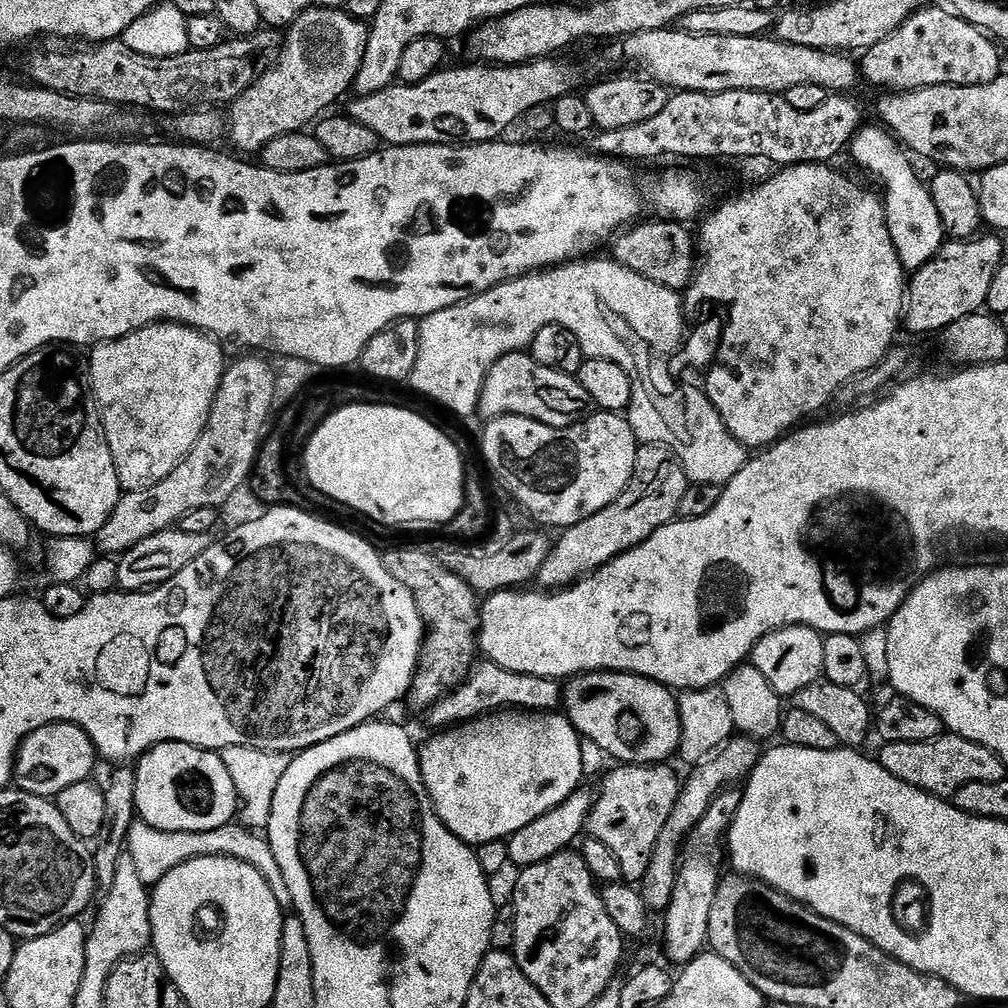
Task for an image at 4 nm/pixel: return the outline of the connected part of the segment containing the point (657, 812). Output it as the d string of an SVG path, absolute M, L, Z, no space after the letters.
M667 763L620 764L599 781L600 796L598 792L593 799L586 832L591 839L607 846L614 853L614 858L618 858L625 881L639 882L646 870L650 870L650 858L654 858L658 834L662 834L662 826L666 826L670 810L674 810L680 797L681 777L676 777L675 770L668 767L672 766Z

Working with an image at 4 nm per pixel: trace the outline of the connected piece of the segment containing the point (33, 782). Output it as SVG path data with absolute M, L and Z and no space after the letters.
M47 724L31 732L20 745L14 782L19 791L53 799L67 786L89 779L96 760L97 750L86 730L77 724Z

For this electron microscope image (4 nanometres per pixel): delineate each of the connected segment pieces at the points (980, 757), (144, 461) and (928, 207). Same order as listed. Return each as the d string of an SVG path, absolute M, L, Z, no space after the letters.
M945 734L930 742L894 742L881 749L880 765L894 778L941 798L955 797L958 789L970 782L998 782L1006 776L1006 765L990 749L961 736Z
M161 322L158 324L149 324L146 328L140 328L137 332L132 332L129 336L123 336L121 340L110 340L103 344L97 344L91 349L92 368L90 364L90 383L92 391L98 397L98 407L100 409L100 421L104 424L104 433L108 439L108 445L114 458L116 473L120 479L120 486L124 492L133 492L154 486L158 482L165 480L175 468L190 454L194 442L202 434L202 430L208 425L208 415L212 409L213 402L216 401L216 395L220 389L220 383L224 377L226 359L224 352L216 344L217 341L211 335L205 334L197 329L187 327L182 324L171 322Z
M861 127L852 138L851 152L858 165L882 182L887 229L894 242L894 250L898 250L898 258L905 270L909 273L917 272L919 268L926 266L926 262L933 260L946 243L942 218L938 214L938 206L934 206L931 187L925 181L924 184L920 181L920 176L912 165L913 157L904 145L883 127Z

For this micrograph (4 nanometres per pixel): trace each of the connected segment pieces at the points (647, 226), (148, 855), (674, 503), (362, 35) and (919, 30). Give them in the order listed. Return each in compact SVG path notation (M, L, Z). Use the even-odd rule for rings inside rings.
M648 218L643 222L625 227L611 241L611 259L634 270L634 274L642 274L642 278L650 282L658 282L658 286L666 286L678 293L683 293L692 283L698 267L697 241L693 233L691 236L684 228L687 227L683 223L659 218Z
M137 818L128 831L126 854L138 869L138 878L142 878L142 882L149 886L155 886L166 873L174 870L174 866L182 866L182 862L190 862L203 856L229 856L254 866L254 870L258 870L258 874L266 878L270 890L274 890L274 898L278 898L281 909L292 908L290 886L286 886L286 878L282 875L282 869L278 867L278 858L274 858L274 850L263 835L257 834L251 828L245 828L239 822L218 826L218 830L205 832L163 832L151 828Z
M640 444L636 449L634 474L626 490L610 506L590 514L582 522L563 529L555 539L552 553L542 564L538 584L544 590L559 590L575 584L592 572L597 572L606 562L626 554L631 548L644 544L662 526L677 519L682 494L686 494L689 478L684 473L673 448L664 444Z
M317 6L298 14L296 21L287 25L283 33L279 53L273 59L277 60L261 76L259 73L253 79L250 90L243 92L230 105L232 113L229 111L226 116L226 136L229 141L232 139L233 146L237 148L235 151L240 154L259 154L274 138L305 131L331 109L328 108L331 104L338 103L347 92L351 93L362 66L362 58L366 54L368 30L369 25L365 21L354 18L344 8Z
M935 6L923 8L882 42L867 49L863 53L864 64L862 60L863 79L865 76L874 87L891 90L893 93L916 92L920 88L947 84L952 84L955 88L978 86L998 79L1002 75L1002 68L1000 68L1000 52L996 49L997 41L983 28L976 28L969 20L964 20L955 11L945 8L935 8Z

